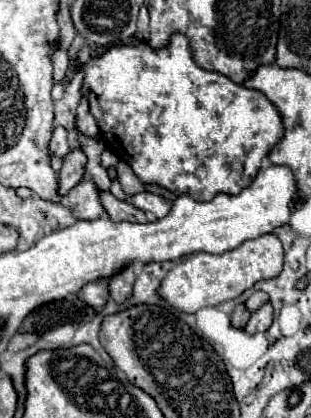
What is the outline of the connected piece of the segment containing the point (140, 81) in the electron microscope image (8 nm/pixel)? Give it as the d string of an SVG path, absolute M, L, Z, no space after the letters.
M173 33L169 37L169 43L161 49L153 49L147 43L137 43L137 45L119 45L119 47L111 47L109 51L105 51L99 57L91 57L87 61L87 65L83 67L85 75L83 75L83 85L81 85L81 95L87 99L89 103L89 111L95 117L101 137L107 145L107 149L111 149L121 161L125 161L133 173L143 181L143 183L155 183L163 189L169 189L175 195L191 195L195 201L211 201L217 193L227 193L227 195L239 195L259 173L263 157L267 157L267 153L281 141L283 137L283 121L279 111L275 109L275 105L257 89L247 89L243 85L233 83L229 77L217 73L217 71L205 71L201 69L191 53L189 41L185 35L181 33Z

